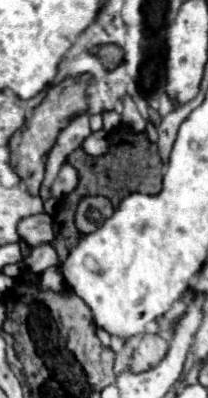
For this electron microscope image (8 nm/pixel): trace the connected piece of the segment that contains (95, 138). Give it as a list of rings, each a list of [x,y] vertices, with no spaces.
[[[100,130],[100,132],[92,132],[92,134],[84,140],[82,148],[84,148],[90,156],[102,156],[102,154],[108,150],[106,132],[104,132],[104,130]]]

